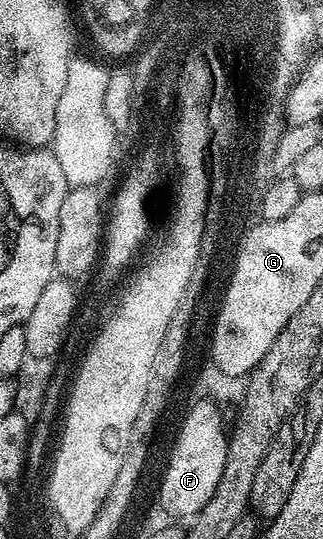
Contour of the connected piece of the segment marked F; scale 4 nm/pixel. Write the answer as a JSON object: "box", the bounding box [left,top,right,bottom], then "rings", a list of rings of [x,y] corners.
{"box":[162,404,228,520],"rings":[[[198,404],[186,420],[162,490],[162,502],[176,520],[196,516],[197,509],[214,496],[227,461],[227,442],[228,436],[220,436],[216,410],[210,404]]]}

